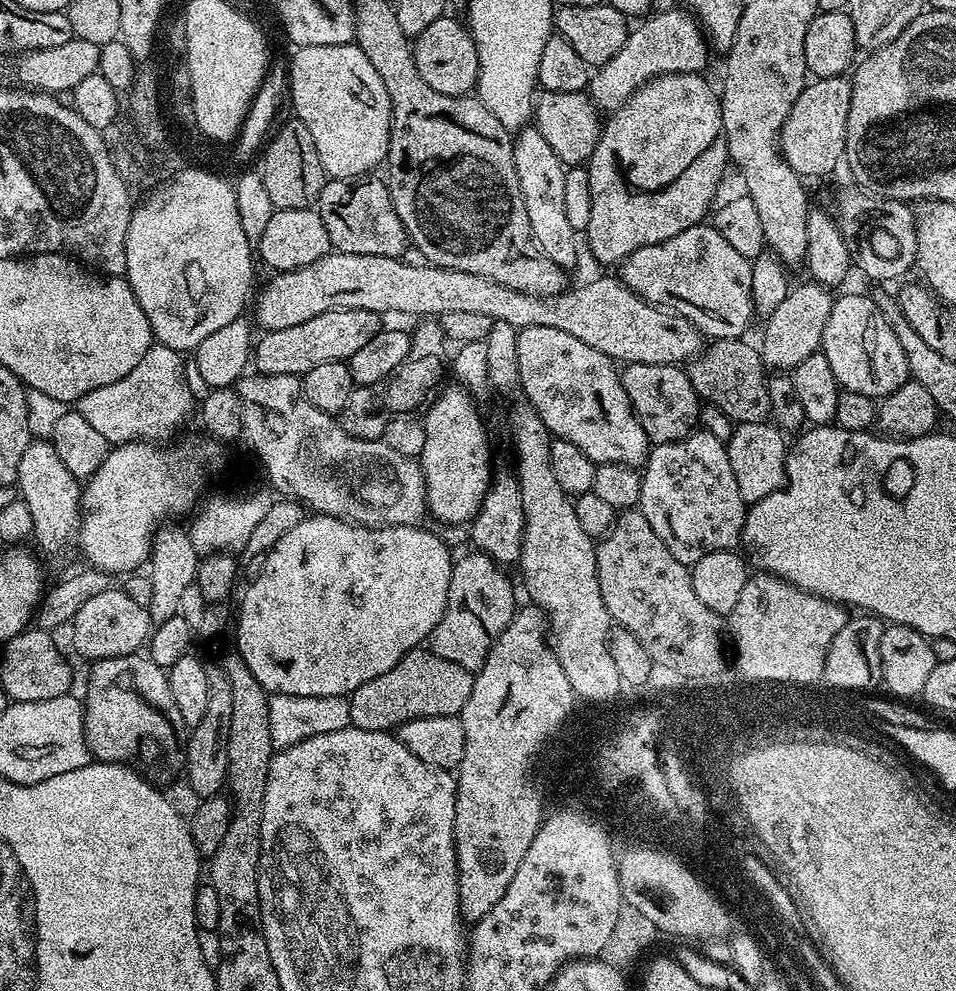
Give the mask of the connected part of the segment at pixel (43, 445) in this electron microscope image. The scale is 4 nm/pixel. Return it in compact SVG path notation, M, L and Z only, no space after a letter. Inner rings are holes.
M36 438L26 446L26 454L22 454L22 462L18 464L15 485L19 499L30 506L30 518L34 540L48 556L60 556L68 547L75 545L80 531L80 494L81 481L77 480L62 458L58 458L58 450L54 450L51 439Z

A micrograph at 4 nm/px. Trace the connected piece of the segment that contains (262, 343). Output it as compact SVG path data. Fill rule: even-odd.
M343 308L318 314L306 322L298 322L298 326L286 326L286 330L265 331L264 337L254 344L255 371L262 376L303 377L314 366L322 366L322 362L346 362L381 332L380 320L382 316L378 312Z

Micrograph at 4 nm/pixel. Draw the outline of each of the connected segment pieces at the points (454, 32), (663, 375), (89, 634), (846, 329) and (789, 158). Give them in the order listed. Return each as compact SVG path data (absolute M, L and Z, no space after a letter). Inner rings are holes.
M452 14L440 16L430 22L422 34L415 36L412 53L422 82L438 90L438 94L466 96L477 87L480 79L480 50L471 31L465 25L463 28Z
M633 364L623 365L620 381L630 398L630 406L642 422L649 441L653 445L680 440L697 427L702 401L696 395L687 371L675 364Z
M111 586L83 603L70 623L72 629L72 644L80 656L85 656L88 662L118 658L139 653L145 647L154 625L148 609L138 606L119 587Z
M868 294L837 295L833 299L830 318L826 318L822 351L826 362L830 362L830 370L834 370L841 389L846 392L883 398L910 379L902 345L898 342L896 333L890 330L882 310Z
M847 75L821 76L805 83L802 94L792 103L780 132L784 160L802 178L824 176L841 167L846 146L846 126L850 114L852 81Z

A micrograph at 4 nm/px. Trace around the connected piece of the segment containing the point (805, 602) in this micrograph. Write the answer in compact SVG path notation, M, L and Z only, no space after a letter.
M771 574L749 575L726 624L732 627L730 640L736 643L736 668L748 682L779 682L801 686L819 681L824 674L824 655L834 634L850 618L833 600L803 592L789 580Z

